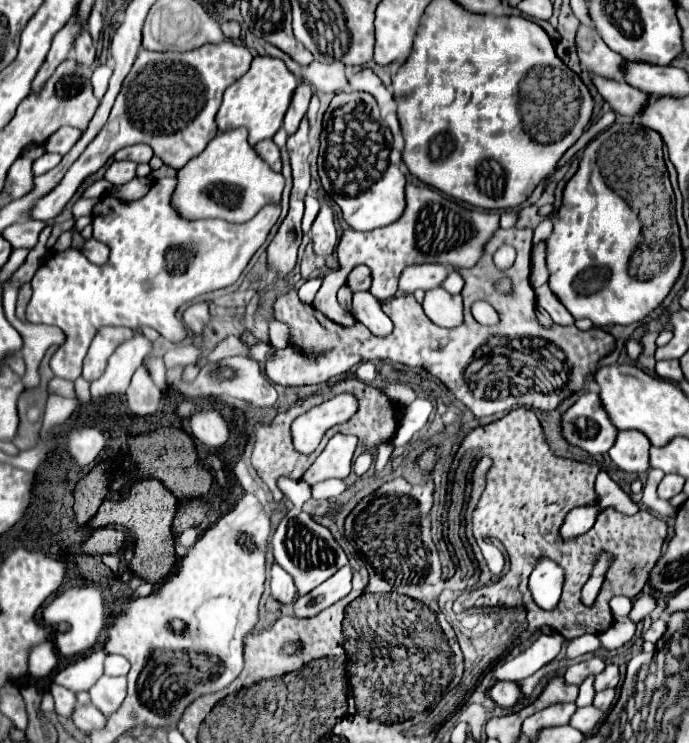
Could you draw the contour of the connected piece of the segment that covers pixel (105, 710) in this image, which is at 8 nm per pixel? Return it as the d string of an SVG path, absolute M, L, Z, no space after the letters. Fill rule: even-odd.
M102 676L94 684L94 688L90 688L88 694L94 696L94 706L102 714L110 714L118 710L126 698L126 676L116 676L116 678Z

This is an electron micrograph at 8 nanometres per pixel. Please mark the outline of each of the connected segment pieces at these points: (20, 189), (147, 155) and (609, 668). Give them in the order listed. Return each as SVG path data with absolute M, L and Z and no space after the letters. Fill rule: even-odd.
M20 156L8 176L6 176L6 192L10 192L12 198L22 198L34 190L34 174L32 174L32 160L26 156Z
M134 144L134 146L126 146L122 150L118 150L116 160L132 160L136 164L140 162L150 162L150 158L154 156L152 148L146 144Z
M606 664L606 668L596 676L596 690L606 690L606 688L616 688L620 682L620 672L616 664Z

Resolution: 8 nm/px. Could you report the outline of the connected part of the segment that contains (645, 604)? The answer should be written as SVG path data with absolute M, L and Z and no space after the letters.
M638 596L636 600L634 600L634 606L632 606L632 610L630 610L630 620L634 622L634 624L638 624L644 616L648 616L652 610L656 608L656 602L654 602L654 598L652 596Z

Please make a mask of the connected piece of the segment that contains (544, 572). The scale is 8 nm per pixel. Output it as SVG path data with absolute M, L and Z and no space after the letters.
M540 558L530 574L530 592L542 610L554 610L558 606L562 584L562 568L550 558Z

